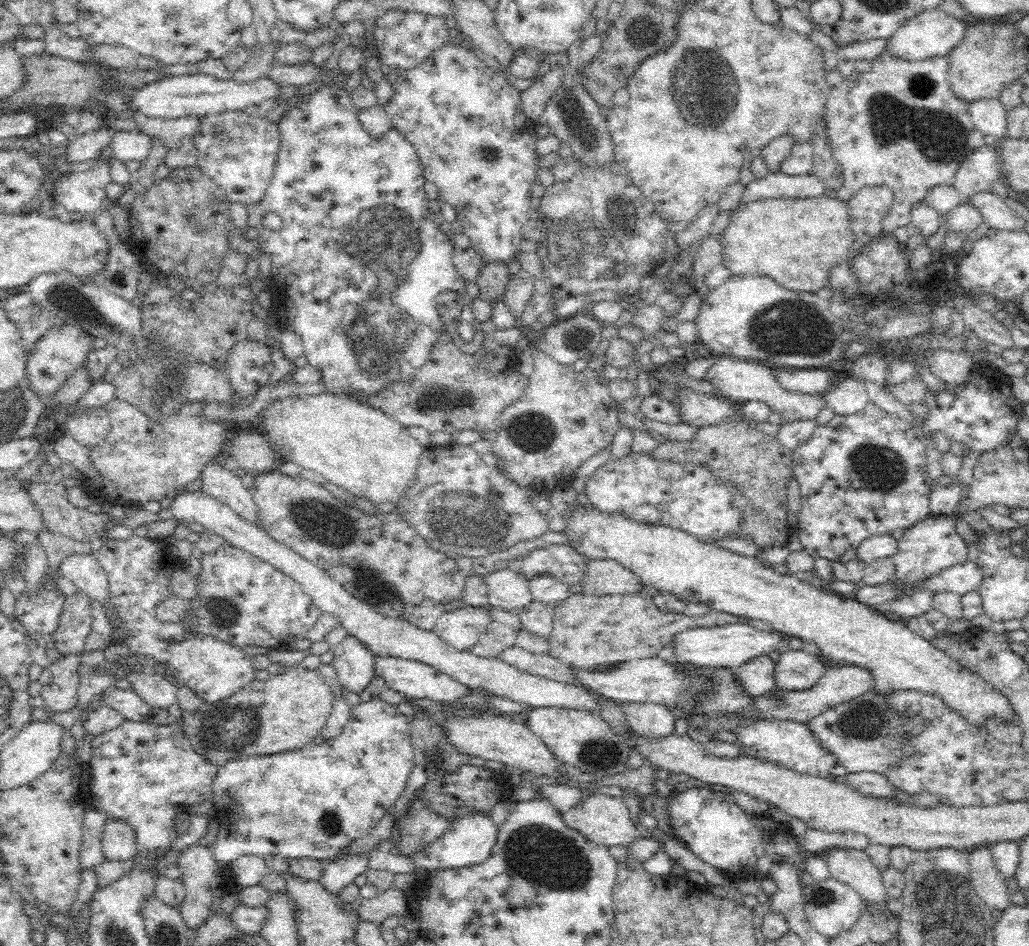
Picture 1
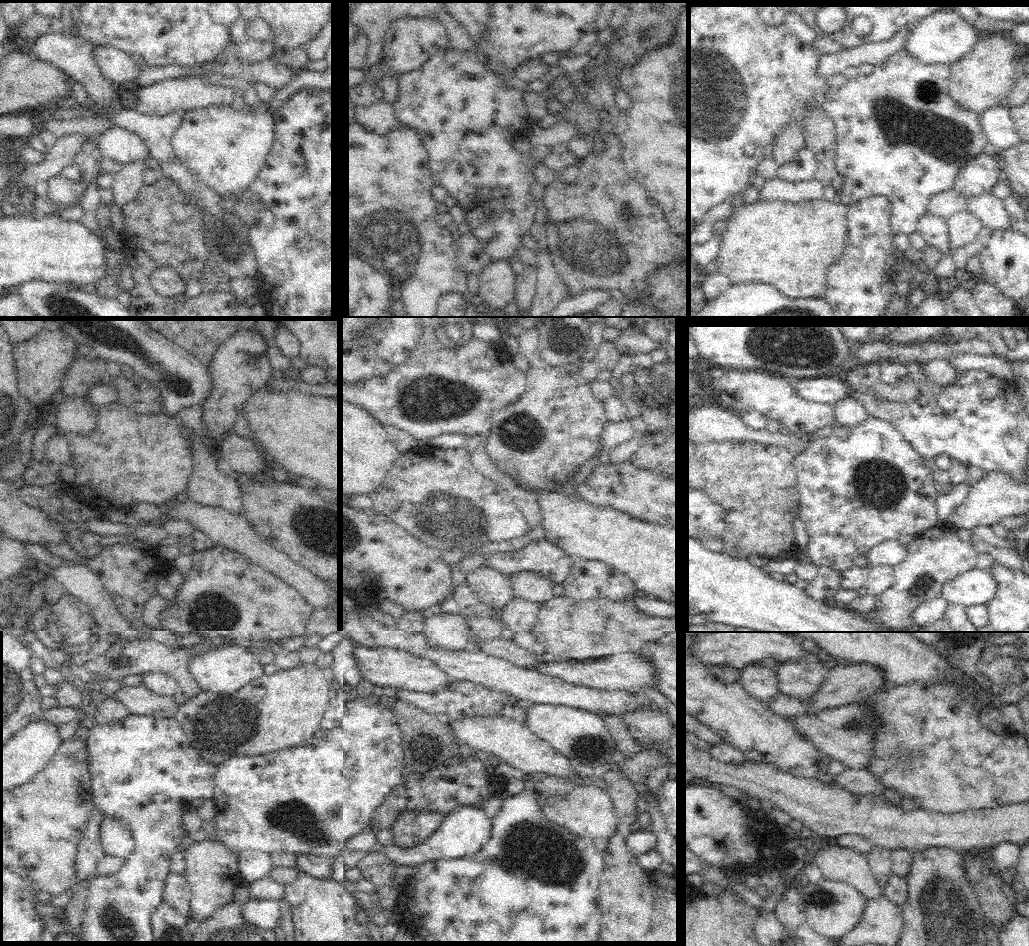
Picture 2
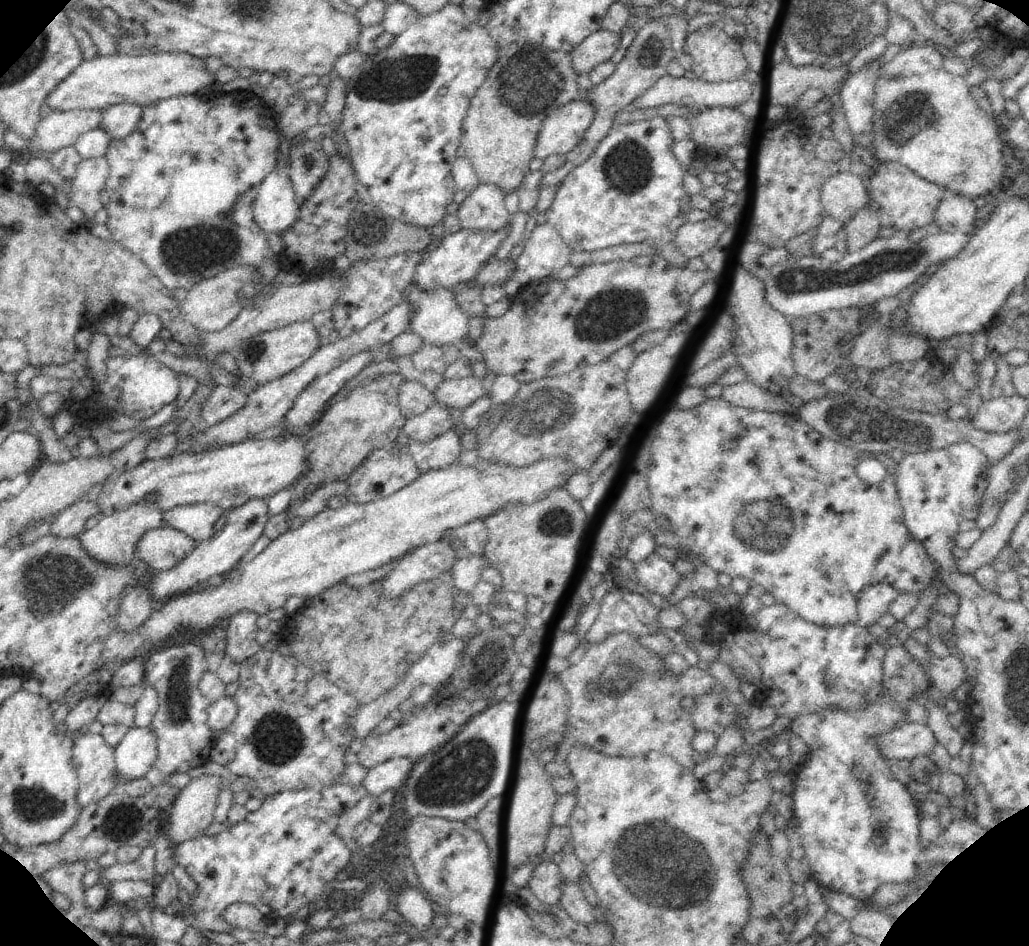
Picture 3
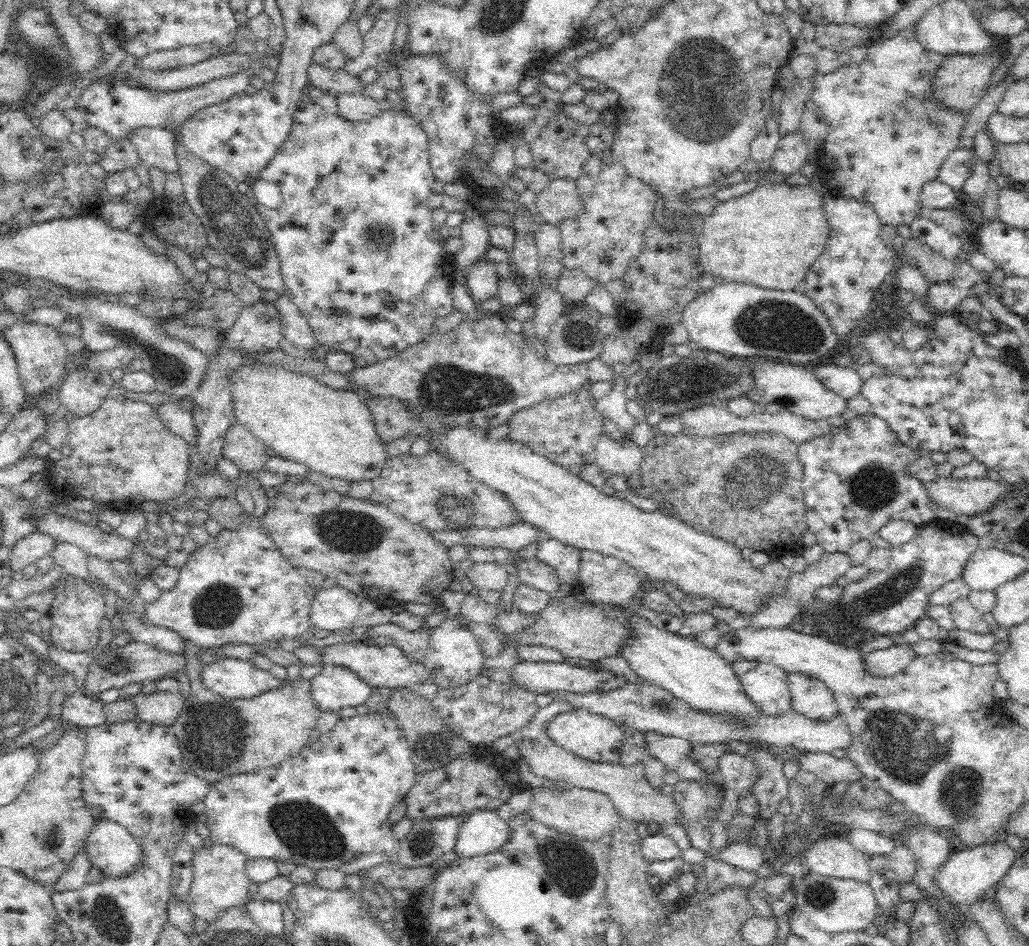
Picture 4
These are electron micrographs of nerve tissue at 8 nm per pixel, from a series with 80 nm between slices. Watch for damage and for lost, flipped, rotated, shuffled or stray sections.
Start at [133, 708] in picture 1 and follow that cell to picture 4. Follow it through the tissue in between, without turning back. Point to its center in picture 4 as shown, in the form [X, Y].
[160, 708]

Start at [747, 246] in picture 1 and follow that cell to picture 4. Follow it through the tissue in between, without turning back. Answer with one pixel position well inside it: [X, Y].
[769, 237]

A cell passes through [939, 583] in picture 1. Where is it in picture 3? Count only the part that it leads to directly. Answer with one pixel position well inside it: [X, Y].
[134, 754]

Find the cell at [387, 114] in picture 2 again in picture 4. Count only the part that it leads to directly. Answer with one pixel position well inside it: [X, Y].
[355, 106]

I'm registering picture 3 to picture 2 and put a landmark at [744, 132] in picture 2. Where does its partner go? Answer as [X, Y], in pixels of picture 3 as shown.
[610, 868]

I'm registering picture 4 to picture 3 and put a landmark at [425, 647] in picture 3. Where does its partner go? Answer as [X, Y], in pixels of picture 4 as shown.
[709, 435]

